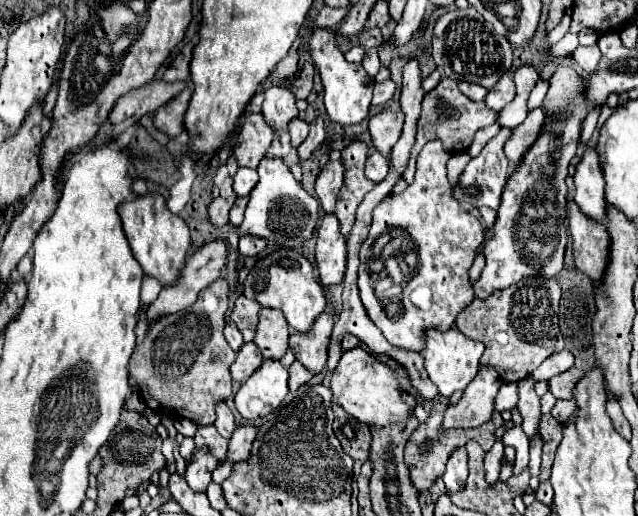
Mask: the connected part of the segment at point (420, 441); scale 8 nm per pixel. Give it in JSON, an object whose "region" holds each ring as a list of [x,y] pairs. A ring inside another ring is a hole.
{"region":[[[437,402],[437,404],[433,406],[433,410],[431,410],[429,420],[427,420],[425,424],[421,424],[421,426],[413,432],[413,436],[409,438],[409,442],[407,442],[407,446],[405,446],[405,464],[407,464],[409,472],[411,472],[411,482],[415,484],[415,488],[417,488],[419,492],[427,490],[427,488],[443,474],[445,462],[447,462],[451,450],[455,450],[457,446],[465,446],[467,440],[475,440],[475,442],[481,444],[483,450],[489,450],[489,448],[493,446],[493,430],[491,430],[491,428],[493,428],[493,426],[499,428],[499,426],[503,424],[501,414],[495,412],[493,418],[491,418],[487,424],[479,426],[479,428],[471,428],[471,430],[447,430],[447,432],[441,432],[441,420],[443,420],[443,410],[445,410],[445,408],[447,408],[445,404]]]}

